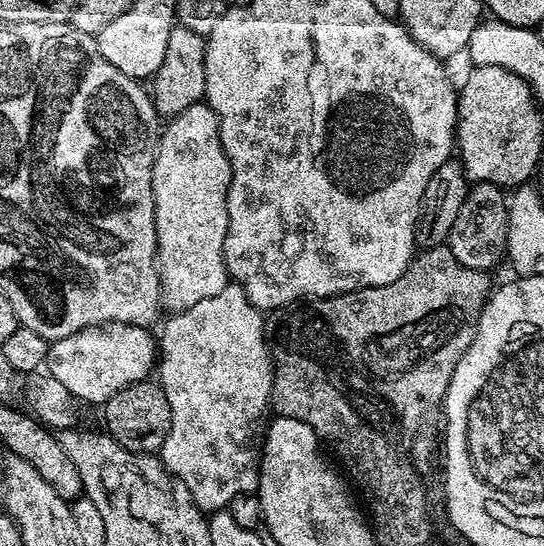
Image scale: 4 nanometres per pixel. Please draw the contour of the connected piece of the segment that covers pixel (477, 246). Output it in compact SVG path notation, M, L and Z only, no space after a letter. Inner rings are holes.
M473 183L463 201L463 209L459 209L459 217L455 217L455 225L451 225L447 240L451 253L455 253L455 261L459 261L459 265L467 265L467 269L492 272L493 266L501 258L506 258L505 242L508 236L509 205L506 192L493 183Z

